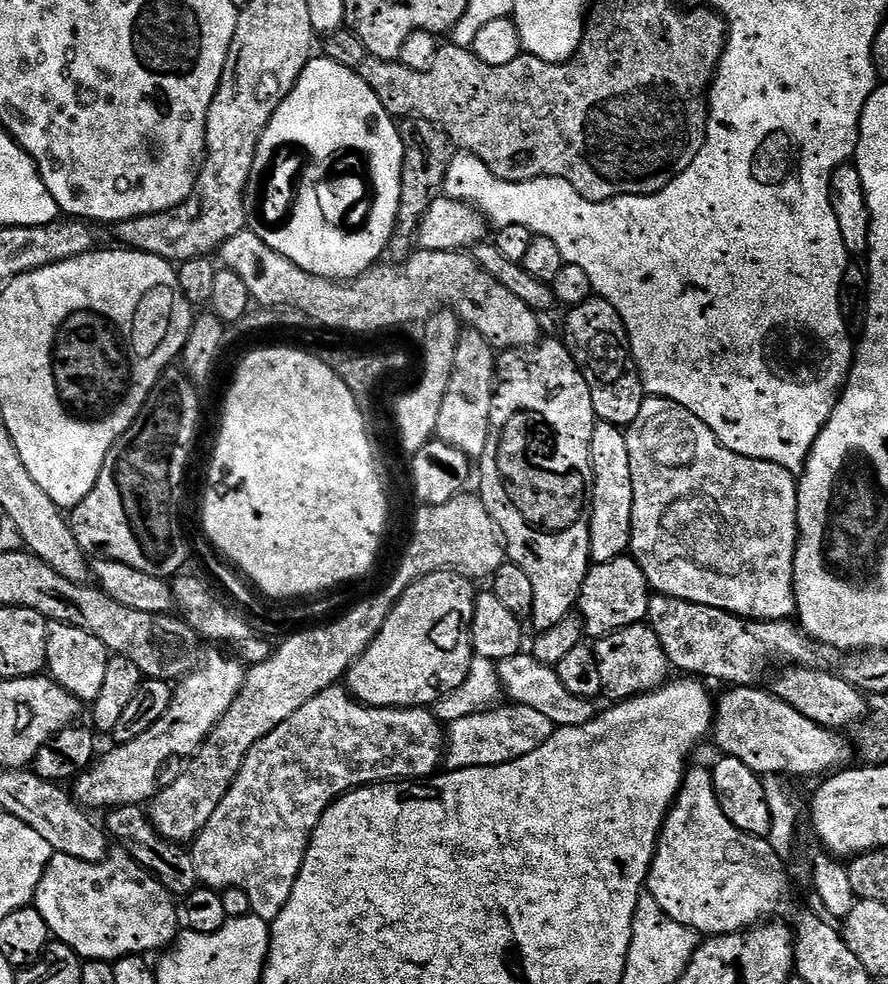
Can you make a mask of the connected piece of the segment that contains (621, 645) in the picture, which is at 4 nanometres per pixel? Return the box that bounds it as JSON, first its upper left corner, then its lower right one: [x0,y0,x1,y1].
[594,623,669,701]

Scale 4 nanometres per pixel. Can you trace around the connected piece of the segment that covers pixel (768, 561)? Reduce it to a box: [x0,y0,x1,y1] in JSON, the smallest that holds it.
[626,396,800,620]

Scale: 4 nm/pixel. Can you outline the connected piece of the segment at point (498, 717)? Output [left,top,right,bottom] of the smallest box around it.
[443,703,554,769]

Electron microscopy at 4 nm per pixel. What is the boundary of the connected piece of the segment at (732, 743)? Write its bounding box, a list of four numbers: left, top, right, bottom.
[714,686,850,778]

